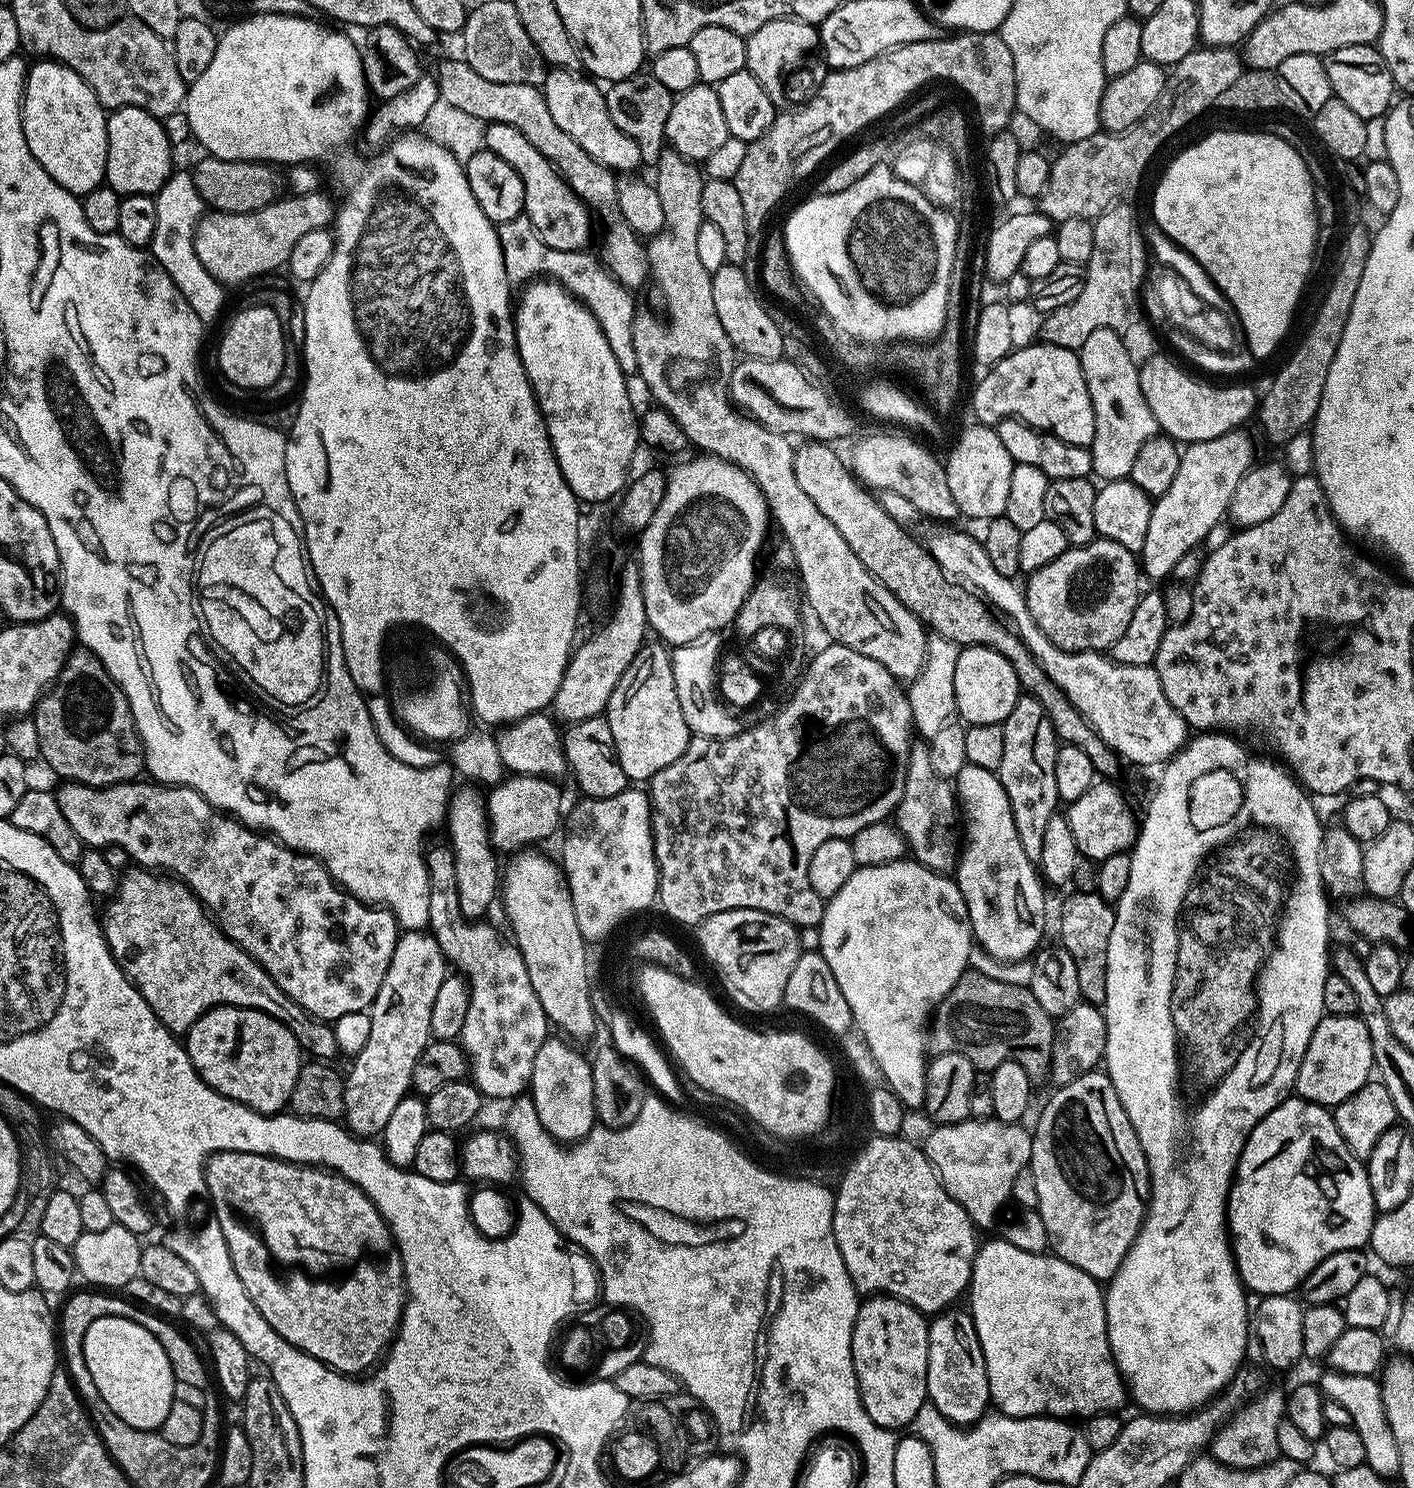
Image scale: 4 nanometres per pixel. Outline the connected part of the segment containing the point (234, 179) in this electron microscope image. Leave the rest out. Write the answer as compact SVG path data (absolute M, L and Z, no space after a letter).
M201 155L196 168L191 169L192 181L209 209L230 214L246 214L262 210L277 199L282 180L276 177L277 169L260 160L223 160L217 156Z

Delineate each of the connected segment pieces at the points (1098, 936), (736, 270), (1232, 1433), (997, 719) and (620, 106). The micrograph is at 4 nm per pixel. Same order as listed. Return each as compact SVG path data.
M1076 890L1073 893L1060 908L1058 940L1066 950L1070 950L1070 958L1074 958L1081 1001L1100 1006L1106 998L1106 946L1110 946L1110 930L1114 930L1116 910L1095 890Z
M726 263L712 273L714 290L714 310L718 310L718 322L730 338L737 353L754 360L779 360L783 357L783 338L781 325L770 318L769 309L759 300L757 289L746 282L741 265Z
M1272 1388L1263 1389L1252 1401L1241 1405L1218 1428L1210 1444L1210 1452L1215 1460L1232 1468L1250 1470L1260 1468L1276 1461L1280 1456L1278 1450L1278 1426L1287 1413L1287 1395L1285 1391Z
M969 644L960 648L954 671L954 698L959 719L965 725L1003 724L1020 701L1022 689L1014 666L998 650Z
M637 74L609 83L604 92L606 110L610 110L614 126L618 126L622 134L630 134L630 138L638 142L640 158L645 165L655 166L660 161L661 152L665 151L666 118L670 118L673 99L674 93L666 90L666 86L662 86L662 82L658 82L650 74Z

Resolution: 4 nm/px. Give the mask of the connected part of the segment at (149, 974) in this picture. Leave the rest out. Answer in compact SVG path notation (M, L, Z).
M139 866L125 871L119 877L118 887L114 895L107 901L108 917L103 917L102 927L112 957L126 974L126 978L146 998L150 1010L174 1034L187 1034L190 1026L202 1018L212 1008L234 1006L235 1008L253 1008L259 1012L270 1014L282 1026L286 1026L294 1034L301 1053L310 1055L320 1062L335 1061L340 1047L336 1041L335 1027L327 1020L314 1018L298 1002L288 997L266 974L259 962L250 954L246 954L224 933L220 925L201 904L183 880L168 874L157 875L155 871L145 870Z

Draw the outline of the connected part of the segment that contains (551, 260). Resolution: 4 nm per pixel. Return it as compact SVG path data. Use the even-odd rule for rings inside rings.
M518 215L510 218L510 222L502 222L496 229L498 242L502 246L502 262L506 270L509 285L527 285L537 278L551 278L557 284L567 288L580 303L586 305L598 318L610 346L614 350L614 358L618 358L618 366L626 374L636 372L634 358L634 318L638 305L632 301L633 293L622 282L614 278L608 269L591 251L563 252L554 250L542 242L542 238L534 230L530 218Z

